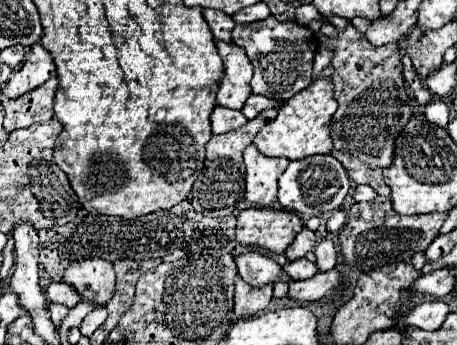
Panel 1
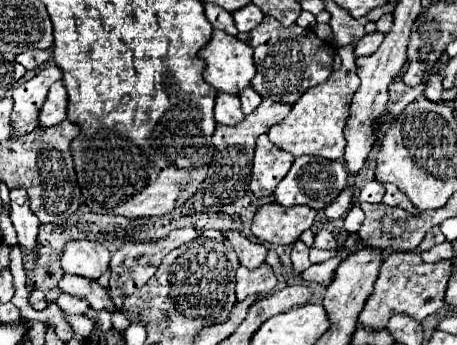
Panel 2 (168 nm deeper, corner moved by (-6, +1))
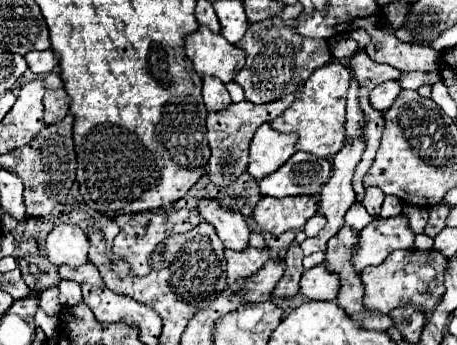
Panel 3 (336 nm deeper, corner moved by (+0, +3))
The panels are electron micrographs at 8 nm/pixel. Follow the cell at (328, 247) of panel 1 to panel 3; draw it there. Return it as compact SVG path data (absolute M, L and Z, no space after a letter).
M312 216L312 218L306 222L306 226L304 226L306 236L316 236L316 234L324 228L324 224L326 224L326 218L324 218L324 216Z

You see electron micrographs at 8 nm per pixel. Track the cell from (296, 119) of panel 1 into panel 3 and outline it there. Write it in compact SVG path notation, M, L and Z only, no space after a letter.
M326 64L318 68L296 92L294 102L284 110L282 116L270 122L278 132L292 132L298 136L296 150L306 150L318 158L334 156L342 148L344 140L344 114L346 114L346 92L350 86L350 72L346 64Z

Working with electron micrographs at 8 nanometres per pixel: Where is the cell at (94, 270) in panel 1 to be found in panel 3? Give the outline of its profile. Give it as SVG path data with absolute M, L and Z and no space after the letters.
M56 226L46 238L48 258L56 266L78 268L88 260L90 240L86 240L86 232L78 226Z

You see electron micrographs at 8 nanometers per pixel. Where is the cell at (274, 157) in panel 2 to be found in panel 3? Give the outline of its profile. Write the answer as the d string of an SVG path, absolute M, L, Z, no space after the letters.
M262 124L250 142L250 162L246 172L254 180L262 180L268 172L276 172L296 152L294 144L294 134L282 134L272 130L270 124Z

